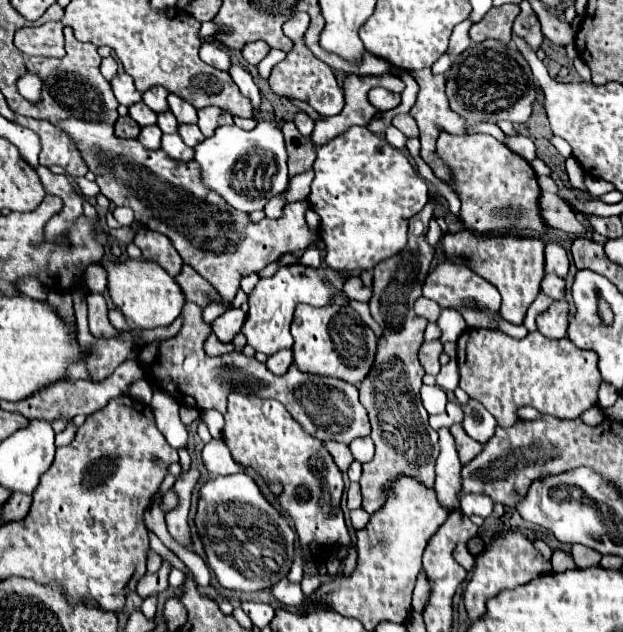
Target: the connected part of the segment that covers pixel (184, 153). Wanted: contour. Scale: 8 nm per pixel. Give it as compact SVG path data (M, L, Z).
M167 134L167 136L163 136L161 148L163 148L171 158L175 158L175 160L185 160L185 162L193 160L193 154L195 154L193 148L189 148L189 146L181 140L179 134Z

